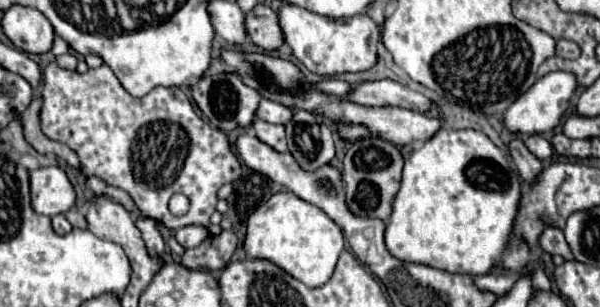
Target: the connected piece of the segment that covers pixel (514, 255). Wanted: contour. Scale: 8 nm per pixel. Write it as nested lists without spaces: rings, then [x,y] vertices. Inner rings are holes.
[[[439,129],[429,141],[413,149],[405,159],[403,181],[393,199],[393,211],[385,227],[385,245],[393,257],[409,263],[423,263],[449,273],[487,275],[495,265],[523,271],[531,261],[531,251],[521,239],[511,243],[511,227],[519,209],[521,185],[505,155],[489,137],[473,129]]]

